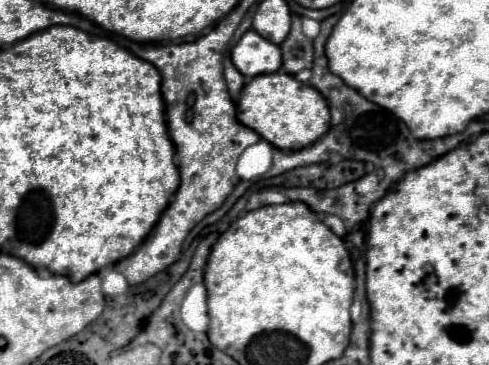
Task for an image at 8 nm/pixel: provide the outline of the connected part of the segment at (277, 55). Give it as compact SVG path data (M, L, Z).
M248 30L232 50L232 62L248 78L276 72L282 66L282 52L270 40Z

